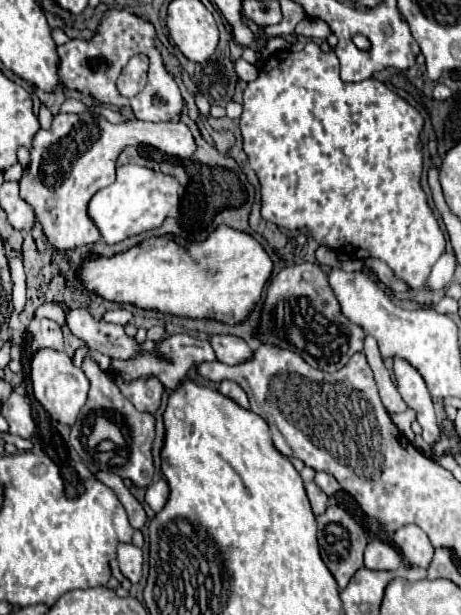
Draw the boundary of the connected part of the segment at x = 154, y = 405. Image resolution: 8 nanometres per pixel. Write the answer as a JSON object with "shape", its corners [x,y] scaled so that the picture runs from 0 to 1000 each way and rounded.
{"shape":[[[334,613],[325,616],[299,616],[299,620],[286,620],[286,623],[265,623],[252,616],[252,626],[260,629],[265,642],[286,652],[286,659],[299,665],[299,668],[321,668],[321,672],[334,672],[343,662],[347,662],[347,652],[351,652],[351,623]]]}

